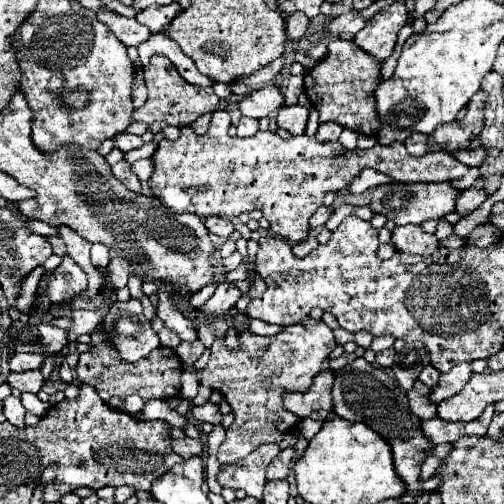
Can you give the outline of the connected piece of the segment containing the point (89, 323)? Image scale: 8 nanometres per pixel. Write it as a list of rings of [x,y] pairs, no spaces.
[[[97,308],[97,310],[73,310],[71,312],[71,326],[67,328],[67,340],[75,342],[81,334],[89,334],[103,318],[107,310]]]

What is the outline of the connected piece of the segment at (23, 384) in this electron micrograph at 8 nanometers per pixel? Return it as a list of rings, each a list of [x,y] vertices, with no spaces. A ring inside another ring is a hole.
[[[29,370],[29,372],[21,372],[21,374],[13,372],[7,382],[11,388],[17,388],[19,392],[39,392],[41,386],[45,384],[45,378],[39,370]]]

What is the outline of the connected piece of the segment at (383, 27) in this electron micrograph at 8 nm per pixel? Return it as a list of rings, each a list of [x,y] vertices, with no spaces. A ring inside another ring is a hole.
[[[395,2],[383,8],[379,14],[375,14],[371,20],[367,20],[367,26],[361,32],[357,32],[355,42],[367,54],[379,60],[387,60],[395,48],[397,34],[407,20],[409,16],[405,4]]]

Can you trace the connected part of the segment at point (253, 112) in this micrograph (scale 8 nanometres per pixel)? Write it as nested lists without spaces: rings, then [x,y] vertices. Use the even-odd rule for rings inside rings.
[[[273,84],[249,92],[239,102],[241,114],[249,116],[249,118],[257,118],[257,120],[273,114],[281,106],[283,106],[283,92],[277,86],[273,86]]]

